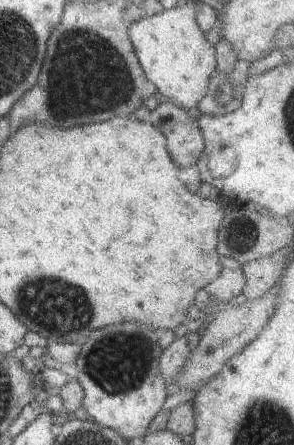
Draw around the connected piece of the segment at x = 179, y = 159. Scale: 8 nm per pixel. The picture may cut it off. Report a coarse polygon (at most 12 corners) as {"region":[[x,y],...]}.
{"region":[[175,102],[160,103],[148,122],[166,137],[179,168],[198,164],[204,138]]}

